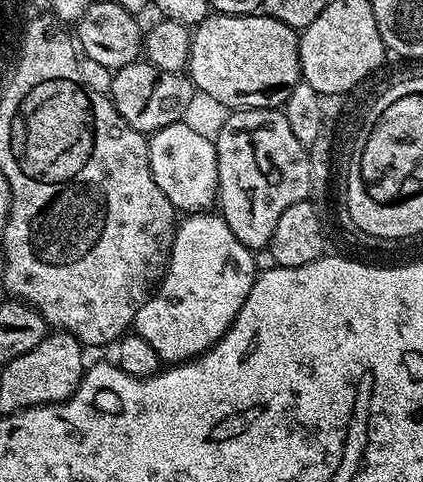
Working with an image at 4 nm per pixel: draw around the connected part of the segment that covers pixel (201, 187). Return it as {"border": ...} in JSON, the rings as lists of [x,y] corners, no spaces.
{"border":[[[180,121],[157,130],[148,140],[153,180],[177,211],[191,214],[211,209],[217,201],[219,162],[217,145]]]}

